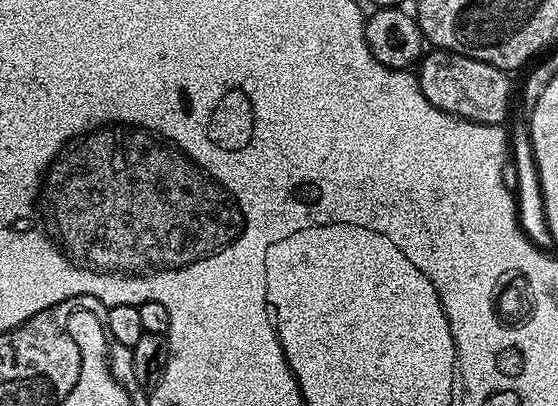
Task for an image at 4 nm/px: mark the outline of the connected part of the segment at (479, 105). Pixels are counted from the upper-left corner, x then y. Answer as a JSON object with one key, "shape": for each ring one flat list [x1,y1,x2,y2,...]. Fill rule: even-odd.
{"shape":[[431,49,424,54,417,67,417,78,421,93,437,109,448,111,462,119,472,119,475,123,504,122,507,106,511,103,511,83,508,72,497,69,485,61,465,57,461,53]]}

